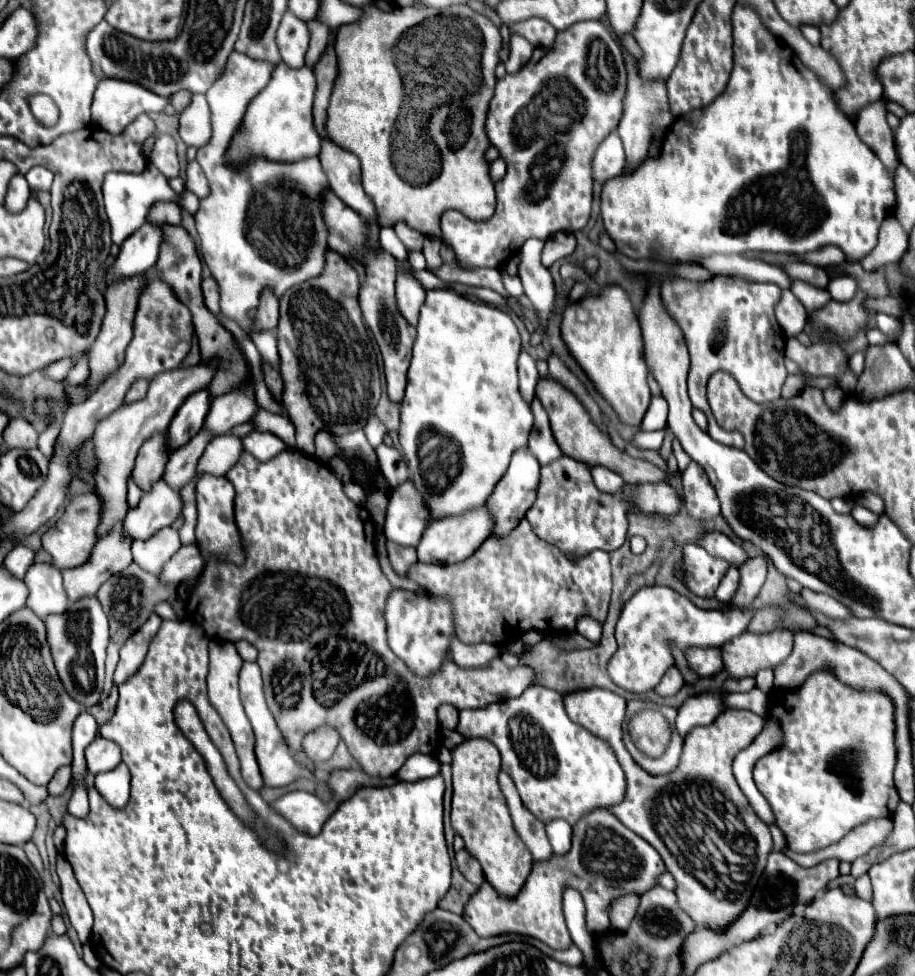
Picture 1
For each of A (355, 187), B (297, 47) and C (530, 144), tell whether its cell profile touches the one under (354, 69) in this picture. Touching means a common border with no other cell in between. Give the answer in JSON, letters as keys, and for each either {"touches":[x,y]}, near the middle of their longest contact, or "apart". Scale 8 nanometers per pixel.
{"A":{"touches":[360,173]},"B":"apart","C":{"touches":[466,215]}}

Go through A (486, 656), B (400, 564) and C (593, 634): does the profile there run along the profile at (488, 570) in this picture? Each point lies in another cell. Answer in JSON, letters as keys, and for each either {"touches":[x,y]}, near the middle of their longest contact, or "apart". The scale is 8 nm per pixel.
{"A":{"touches":[478,643]},"B":{"touches":[410,567]},"C":{"touches":[589,617]}}

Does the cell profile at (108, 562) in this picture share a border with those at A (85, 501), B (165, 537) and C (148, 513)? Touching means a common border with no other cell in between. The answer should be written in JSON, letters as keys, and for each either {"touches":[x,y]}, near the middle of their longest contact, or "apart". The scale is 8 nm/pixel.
{"A":{"touches":[84,561]},"B":{"touches":[131,552]},"C":{"touches":[123,533]}}

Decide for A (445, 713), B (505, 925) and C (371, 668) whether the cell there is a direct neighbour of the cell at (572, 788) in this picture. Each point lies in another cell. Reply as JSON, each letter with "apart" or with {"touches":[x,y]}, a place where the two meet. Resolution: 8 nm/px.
{"A":{"touches":[457,720]},"B":{"touches":[589,812]},"C":{"touches":[497,701]}}

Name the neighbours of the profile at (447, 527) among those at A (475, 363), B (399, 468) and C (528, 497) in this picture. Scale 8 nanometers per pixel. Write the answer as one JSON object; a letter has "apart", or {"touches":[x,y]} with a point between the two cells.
{"A":{"touches":[456,515]},"B":"apart","C":{"touches":[490,518]}}

